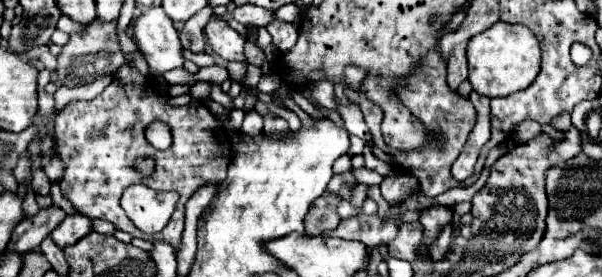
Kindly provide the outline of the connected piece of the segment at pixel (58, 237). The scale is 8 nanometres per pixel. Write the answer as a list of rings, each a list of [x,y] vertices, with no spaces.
[[[75,214],[75,216],[67,216],[49,236],[63,250],[79,242],[89,232],[91,232],[91,220],[85,218],[83,214]]]

